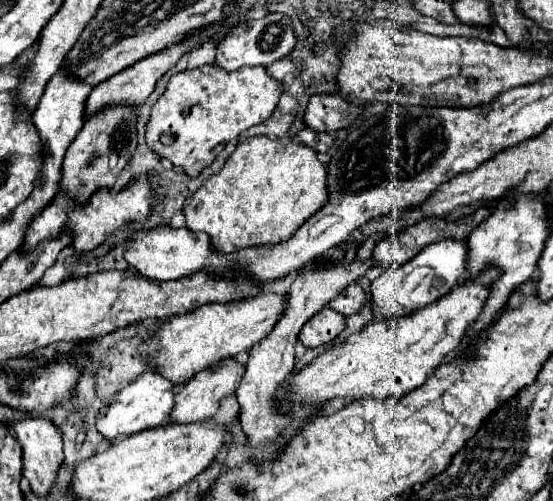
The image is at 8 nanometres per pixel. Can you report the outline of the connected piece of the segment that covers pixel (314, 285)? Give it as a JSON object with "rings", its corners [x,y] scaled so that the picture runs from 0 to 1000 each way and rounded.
{"rings":[[[640,515],[637,523],[626,523],[626,527],[604,527],[604,531],[582,527],[571,535],[553,535],[528,563],[528,571],[521,579],[521,599],[517,599],[517,623],[510,627],[503,647],[495,647],[488,671],[474,675],[467,687],[459,687],[459,695],[452,695],[445,743],[434,762],[434,774],[427,778],[427,794],[434,802],[434,846],[456,890],[477,890],[477,886],[499,878],[499,870],[506,870],[506,858],[517,846],[524,846],[524,838],[517,830],[510,830],[506,822],[495,818],[499,798],[492,794],[492,782],[499,782],[517,762],[517,750],[524,750],[532,743],[532,727],[535,727],[532,723],[532,715],[535,715],[532,683],[539,675],[542,655],[575,619],[582,619],[586,607],[593,607],[608,587],[615,587],[633,563],[647,559],[665,535],[673,535],[673,519],[647,523]]]}

